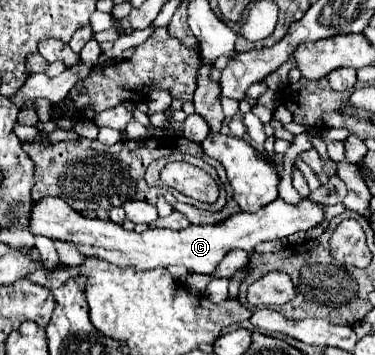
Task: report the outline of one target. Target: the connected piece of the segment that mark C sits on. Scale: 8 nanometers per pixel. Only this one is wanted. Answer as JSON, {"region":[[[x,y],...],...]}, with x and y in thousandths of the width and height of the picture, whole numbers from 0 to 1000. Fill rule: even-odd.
{"region":[[[123,555],[85,583],[80,606],[80,651],[91,662],[117,662],[133,673],[160,673],[203,690],[203,701],[229,724],[261,724],[299,746],[320,752],[357,752],[373,763],[400,763],[411,752],[448,752],[448,746],[491,746],[512,769],[549,769],[571,775],[592,724],[619,701],[672,707],[688,685],[773,668],[795,651],[821,651],[859,628],[864,617],[864,577],[837,572],[827,561],[805,561],[795,572],[763,572],[757,561],[736,561],[683,600],[635,600],[608,611],[597,628],[581,634],[507,634],[491,651],[448,651],[448,645],[389,645],[384,656],[336,651],[325,634],[272,617],[229,617],[203,600],[187,577],[171,577],[155,555]]]}

